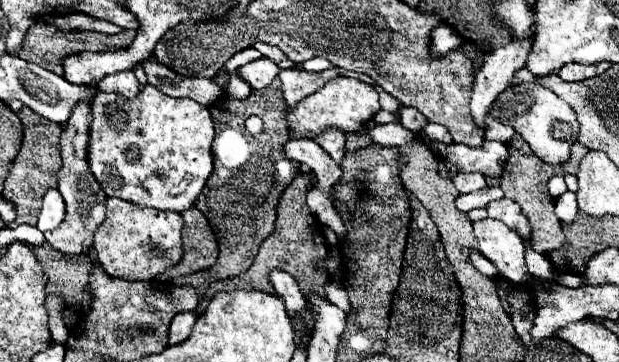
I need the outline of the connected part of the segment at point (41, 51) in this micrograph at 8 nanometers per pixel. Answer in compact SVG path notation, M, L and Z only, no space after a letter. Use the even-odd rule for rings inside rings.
M39 21L29 27L27 39L23 41L23 51L19 51L19 57L25 61L31 61L39 67L45 67L49 71L55 71L57 75L63 75L63 59L69 55L77 55L83 51L105 51L105 49L119 49L129 47L129 43L135 39L135 31L121 31L119 35L107 35L107 33L95 33L95 31L61 31L51 23Z

